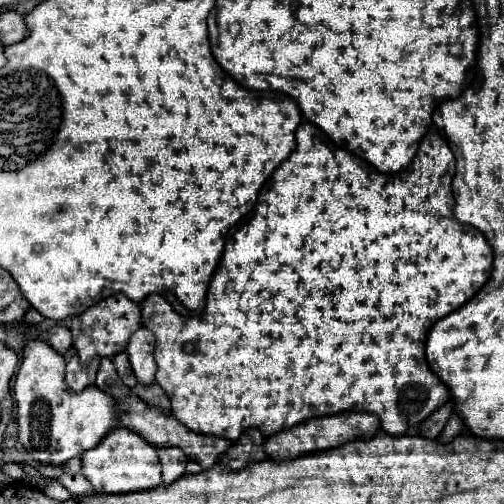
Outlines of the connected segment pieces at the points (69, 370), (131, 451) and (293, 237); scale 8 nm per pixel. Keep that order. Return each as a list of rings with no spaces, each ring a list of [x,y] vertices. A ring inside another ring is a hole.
[[[74,356],[74,358],[66,364],[66,384],[68,384],[74,392],[82,392],[84,388],[88,388],[88,386],[94,384],[92,376],[96,378],[96,372],[98,372],[98,364],[94,364],[94,372],[90,372],[90,376],[88,376],[88,370],[78,362],[78,356]]]
[[[122,426],[110,430],[96,448],[82,454],[82,474],[102,494],[128,494],[136,490],[150,490],[162,484],[156,448]]]
[[[302,122],[296,130],[296,150],[274,170],[266,186],[262,186],[254,210],[246,214],[238,226],[232,226],[230,234],[226,234],[224,256],[208,288],[208,308],[204,308],[196,320],[178,320],[178,314],[174,314],[172,306],[160,294],[150,294],[150,298],[142,302],[142,324],[148,326],[156,336],[156,382],[168,394],[174,418],[196,434],[222,436],[230,442],[236,442],[245,428],[250,426],[258,428],[268,437],[314,416],[320,418],[350,410],[372,412],[380,418],[380,426],[386,434],[402,436],[408,426],[424,422],[434,410],[438,410],[438,406],[444,406],[450,400],[450,392],[446,390],[444,382],[428,368],[424,358],[426,334],[434,322],[466,304],[488,282],[494,258],[486,236],[482,232],[464,232],[464,226],[454,218],[454,166],[454,154],[446,138],[438,132],[428,132],[422,138],[418,152],[406,170],[396,174],[382,174],[368,162],[362,162],[362,158],[334,146],[330,138],[318,130],[318,126]]]

